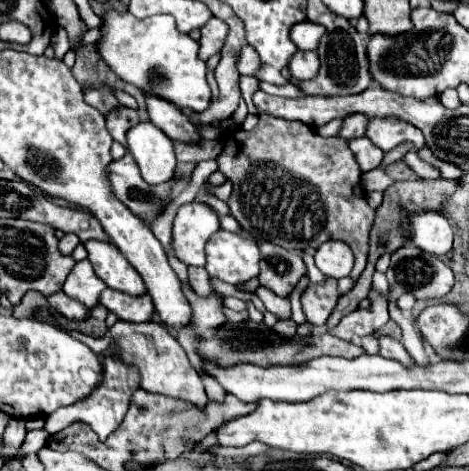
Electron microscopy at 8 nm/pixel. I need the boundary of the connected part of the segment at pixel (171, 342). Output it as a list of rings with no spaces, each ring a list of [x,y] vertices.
[[[119,321],[107,331],[105,339],[95,339],[95,337],[89,337],[85,333],[79,333],[79,331],[69,331],[69,333],[73,337],[77,337],[81,343],[85,343],[95,355],[101,355],[109,347],[111,339],[117,341],[115,355],[119,355],[127,363],[133,363],[135,367],[139,367],[139,371],[141,371],[141,389],[151,391],[151,393],[163,393],[163,395],[187,399],[195,405],[199,405],[199,407],[203,407],[207,403],[203,383],[201,383],[197,371],[191,367],[191,363],[185,355],[185,349],[179,345],[179,341],[173,335],[169,335],[169,331],[163,327],[163,323],[127,323],[127,321]]]

